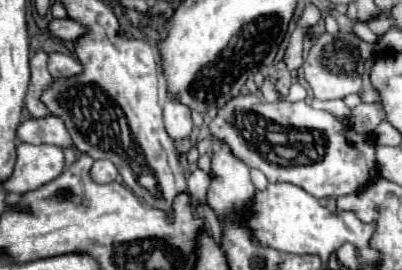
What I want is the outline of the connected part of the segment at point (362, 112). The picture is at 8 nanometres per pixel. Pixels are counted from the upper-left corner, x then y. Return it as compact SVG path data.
M373 103L373 105L357 105L349 117L349 123L351 127L357 131L357 133L365 133L365 135L373 135L375 127L385 119L385 113L383 113L383 107L379 103Z

